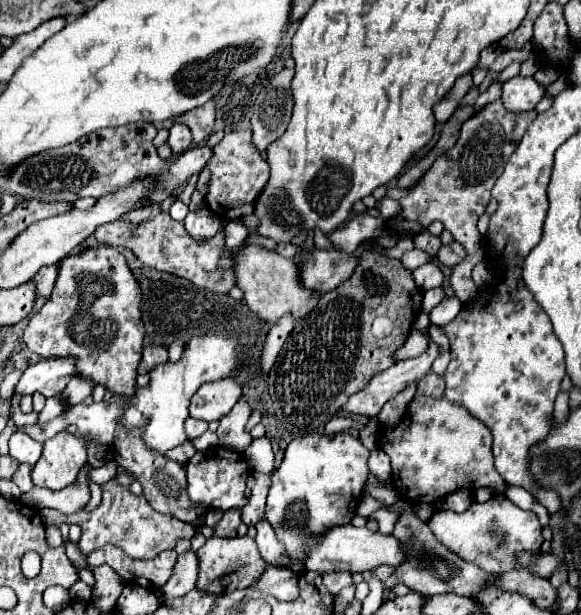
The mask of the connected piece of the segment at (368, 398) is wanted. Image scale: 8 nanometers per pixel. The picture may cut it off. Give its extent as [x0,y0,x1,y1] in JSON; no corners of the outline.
[342,341,442,417]

